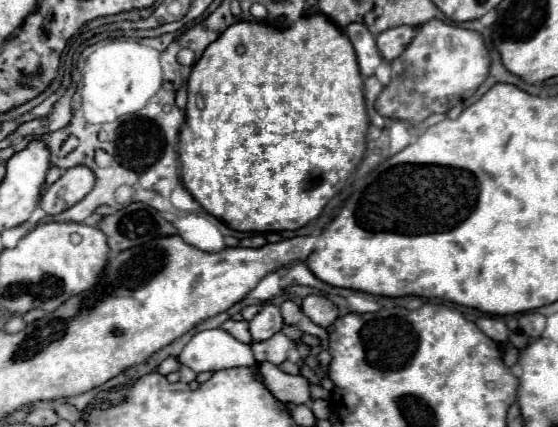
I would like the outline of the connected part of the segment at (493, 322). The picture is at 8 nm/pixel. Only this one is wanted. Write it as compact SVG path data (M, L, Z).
M481 317L481 319L477 319L477 327L479 327L487 337L491 337L491 339L497 341L497 343L507 341L507 337L509 337L509 329L507 329L505 321L495 319L495 317Z

